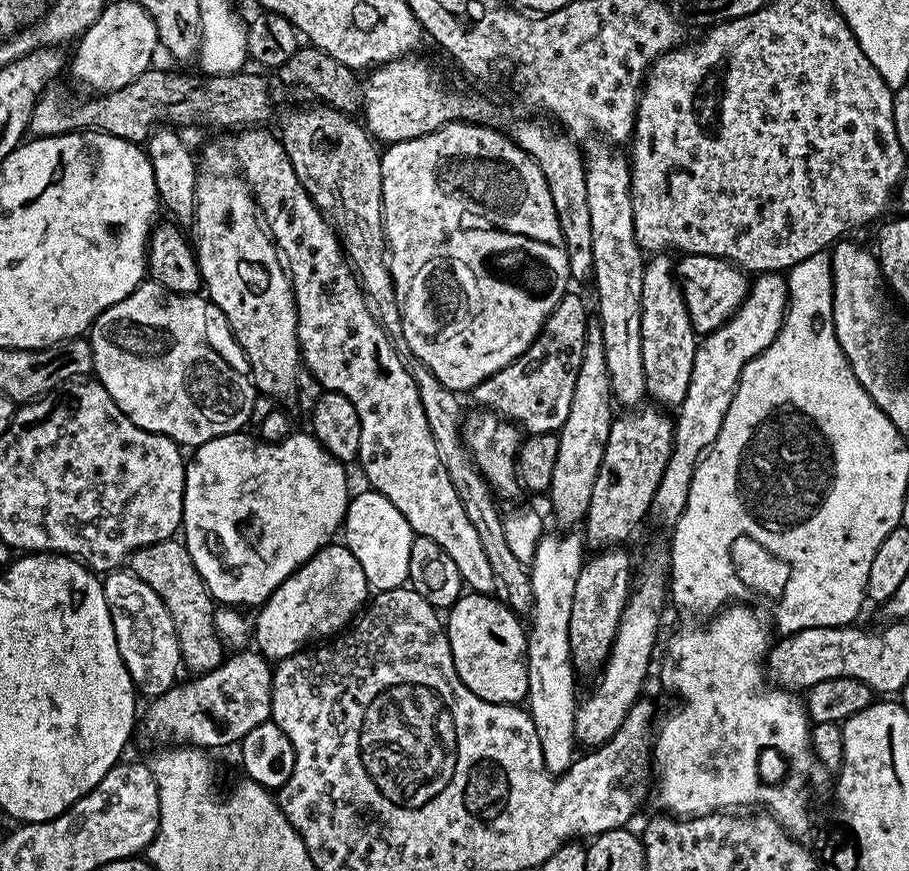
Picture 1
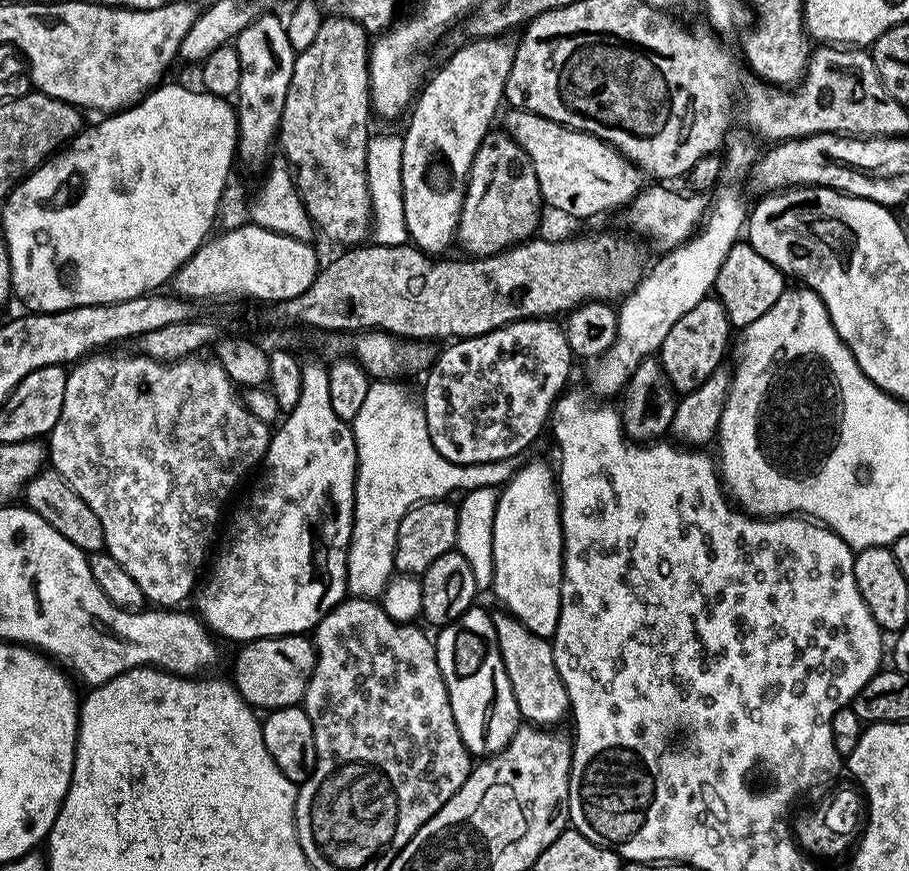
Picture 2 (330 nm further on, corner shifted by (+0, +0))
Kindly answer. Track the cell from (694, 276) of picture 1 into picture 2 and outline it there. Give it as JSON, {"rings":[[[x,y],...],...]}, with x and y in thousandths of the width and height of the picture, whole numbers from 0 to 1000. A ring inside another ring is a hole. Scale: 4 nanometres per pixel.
{"rings":[[[813,278],[794,301],[785,330],[785,340],[794,347],[802,373],[806,378],[817,379],[834,370],[834,365],[838,365],[838,361],[843,361],[843,356],[847,356],[847,351],[856,347],[856,342],[865,333],[862,321],[865,323],[864,313],[843,301],[843,296],[838,296],[838,292],[834,292],[834,287],[829,287],[826,280]]]}

